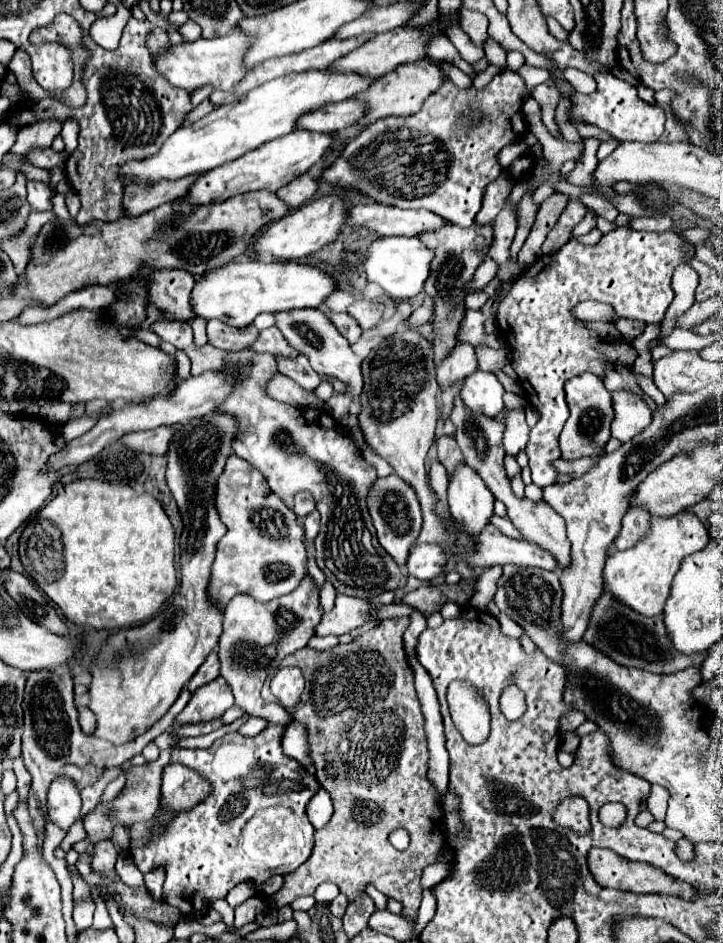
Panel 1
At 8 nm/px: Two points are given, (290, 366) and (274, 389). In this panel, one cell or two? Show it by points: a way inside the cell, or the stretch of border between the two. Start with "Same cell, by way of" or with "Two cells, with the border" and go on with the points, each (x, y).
Two cells, with the border (277, 372), (293, 379), (302, 389), (314, 392)

